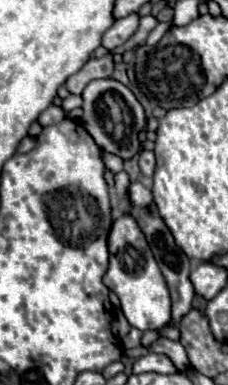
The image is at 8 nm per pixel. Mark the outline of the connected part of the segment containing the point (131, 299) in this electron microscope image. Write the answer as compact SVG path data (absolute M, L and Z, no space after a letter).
M124 214L118 218L110 230L108 236L108 248L110 248L110 268L104 276L104 284L120 298L122 312L130 326L146 332L146 330L160 330L170 320L170 294L164 282L164 276L160 274L160 268L152 256L152 250L140 232L134 216Z

